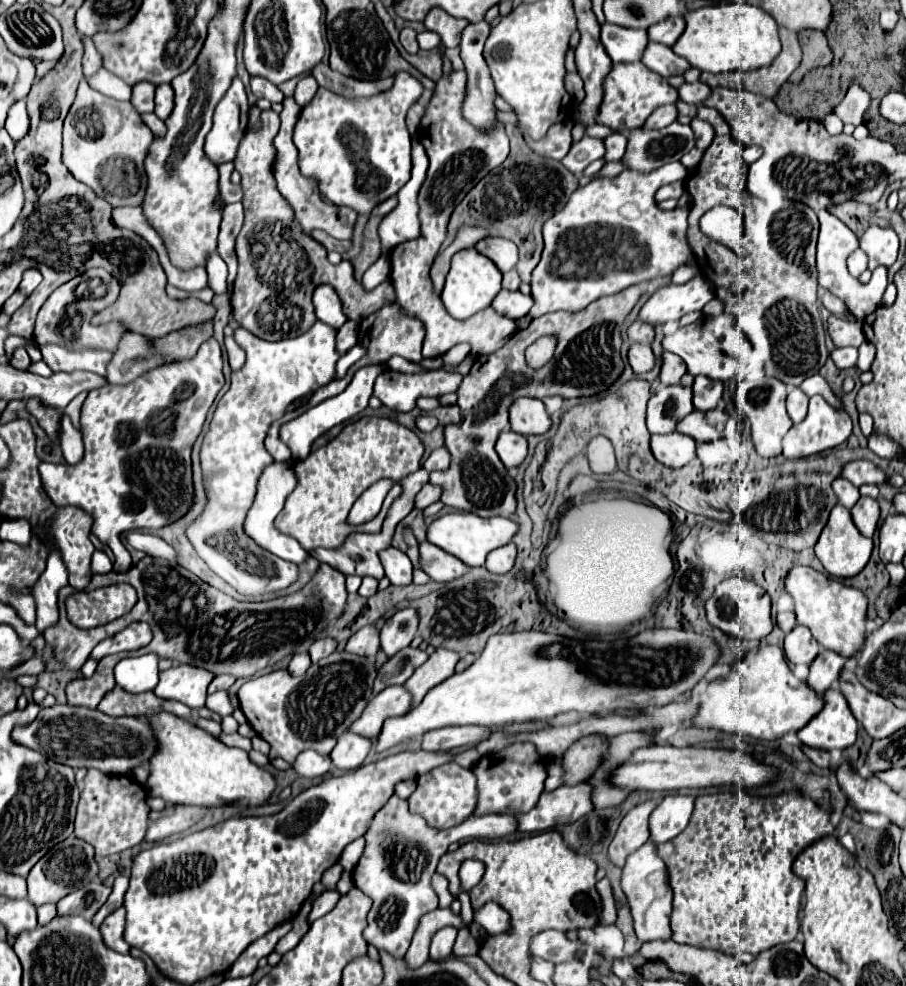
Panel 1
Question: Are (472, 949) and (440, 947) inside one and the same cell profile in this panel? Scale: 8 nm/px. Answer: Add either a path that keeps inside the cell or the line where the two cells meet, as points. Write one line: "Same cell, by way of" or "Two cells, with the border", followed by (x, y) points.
Two cells, with the border (452, 954), (453, 945), (455, 944), (455, 939), (457, 938), (457, 928)

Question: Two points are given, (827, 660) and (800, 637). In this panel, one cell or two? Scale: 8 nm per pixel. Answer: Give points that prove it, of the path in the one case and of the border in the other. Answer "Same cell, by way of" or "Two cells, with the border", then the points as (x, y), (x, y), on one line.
Two cells, with the border (807, 679), (809, 677), (811, 663), (813, 662), (813, 659), (817, 658), (820, 648)

